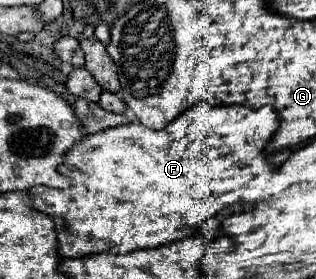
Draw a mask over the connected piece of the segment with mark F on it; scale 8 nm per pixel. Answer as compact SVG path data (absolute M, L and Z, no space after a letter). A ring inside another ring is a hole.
M198 103L178 115L162 131L152 131L134 121L100 131L96 135L86 135L70 153L64 155L58 167L58 171L67 178L66 187L34 187L30 191L21 192L32 193L30 205L54 219L62 257L82 257L92 253L118 255L192 237L200 233L200 227L206 219L226 219L222 207L234 203L238 209L246 209L250 205L254 193L240 189L244 183L248 183L244 179L272 173L272 165L268 163L266 151L262 149L279 127L278 113L274 109L269 111L270 106L262 105L260 109L252 109L246 105L208 107L208 103Z

